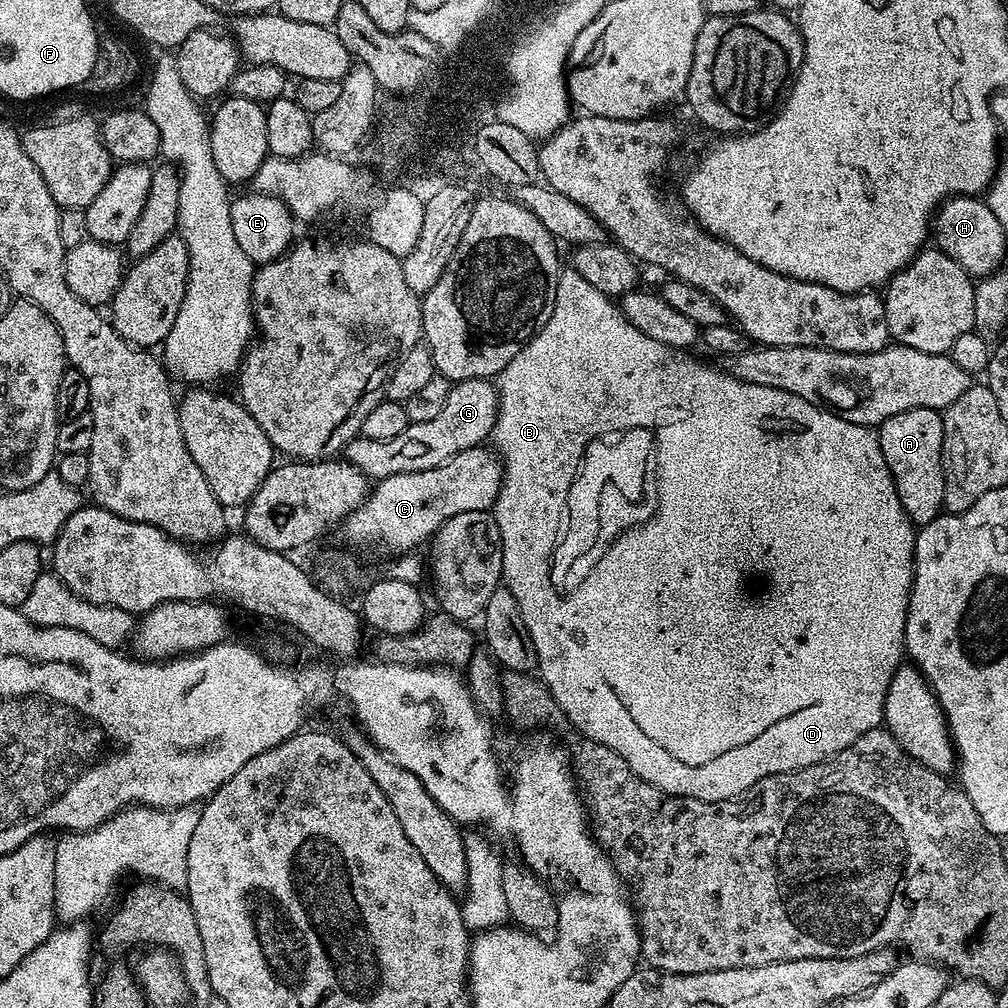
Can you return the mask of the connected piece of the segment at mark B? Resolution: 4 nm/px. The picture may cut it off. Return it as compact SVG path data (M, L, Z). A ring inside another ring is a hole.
M570 266L565 267L560 273L554 302L556 305L548 321L524 345L524 350L502 369L499 376L495 377L496 390L500 393L500 405L490 437L504 466L502 486L494 509L502 538L502 566L504 567L502 580L510 590L510 594L514 594L514 602L518 602L518 610L522 610L522 622L526 622L526 630L530 630L530 638L534 642L536 651L539 679L543 680L550 690L554 702L558 702L558 706L564 712L565 721L569 725L572 723L580 731L577 733L581 737L598 742L617 752L628 763L630 770L638 774L638 778L658 786L658 790L666 794L699 800L729 800L735 796L741 796L746 790L750 790L750 786L754 786L770 774L792 772L792 716L796 716L796 713L808 712L808 708L824 708L824 716L832 716L832 712L856 712L856 716L872 716L872 712L884 712L886 690L890 690L890 678L893 671L902 663L902 641L906 630L908 603L912 593L912 563L916 553L917 529L912 519L906 514L906 510L902 510L902 502L898 498L898 490L894 486L890 466L886 466L886 458L882 458L879 435L872 428L846 422L846 418L838 418L833 412L827 412L824 408L806 402L806 398L798 398L798 394L786 394L786 390L774 390L774 386L758 386L754 382L742 382L723 367L711 368L710 365L688 356L692 354L687 351L672 348L668 344L642 334L638 326L634 326L626 319L624 313L620 311L619 303L613 297L602 294L602 290L596 289L595 286L590 286L590 282L586 282L586 278L582 278L582 274L578 274ZM632 424L648 424L648 428L656 428L656 436L660 436L660 476L664 476L664 480L660 480L660 488L656 488L656 492L660 492L660 512L644 512L640 520L632 520L632 516L624 516L624 488L620 488L620 492L612 492L612 488L608 488L608 492L600 492L600 488L592 488L592 492L588 492L588 488L576 488L576 484L572 484L572 476L576 476L576 472L580 472L580 476L588 476L588 468L592 468L592 476L596 476L596 472L600 472L600 476L604 476L604 472L616 472L616 468L604 468L604 464L616 464L616 452L612 452L608 444L616 440L616 428L632 428ZM596 432L600 432L600 444L608 440L608 444L604 444L604 452L596 452L596 448L600 448L600 444L592 440ZM727 752L728 760L720 760Z

